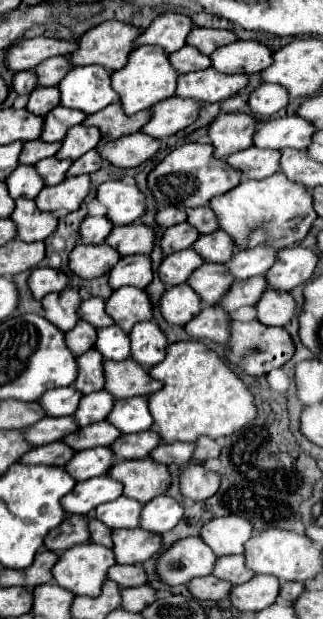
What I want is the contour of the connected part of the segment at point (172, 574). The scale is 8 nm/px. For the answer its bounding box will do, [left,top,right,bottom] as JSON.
[156,538,218,586]

